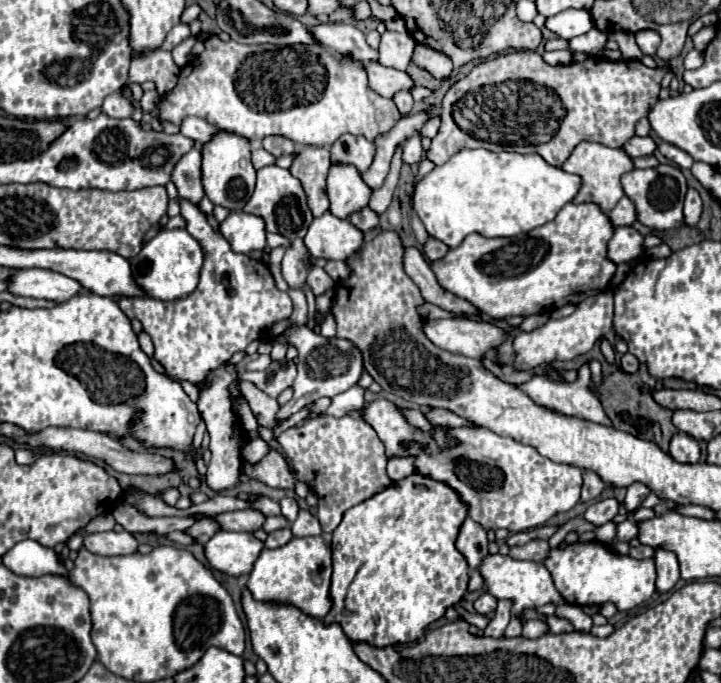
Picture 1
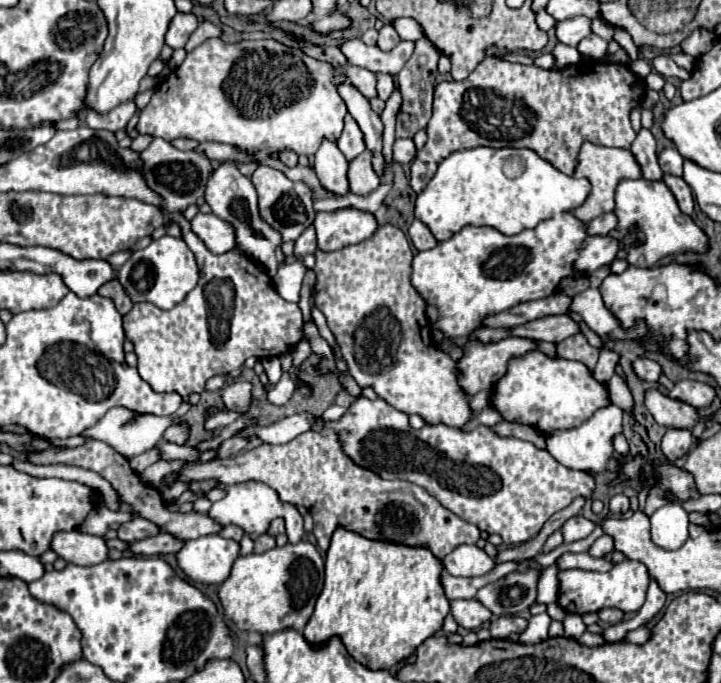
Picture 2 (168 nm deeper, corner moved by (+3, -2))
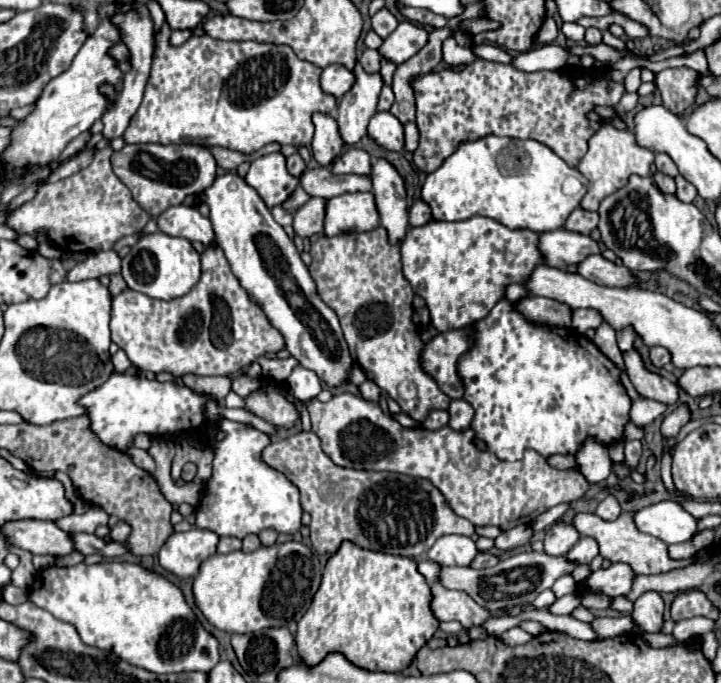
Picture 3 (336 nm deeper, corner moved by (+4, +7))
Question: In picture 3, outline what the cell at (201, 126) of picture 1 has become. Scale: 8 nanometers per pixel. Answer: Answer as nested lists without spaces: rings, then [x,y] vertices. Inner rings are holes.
[[[328,167],[306,169],[300,175],[302,189],[312,197],[338,197],[344,193],[370,191],[370,177],[354,177],[354,175],[334,175]]]

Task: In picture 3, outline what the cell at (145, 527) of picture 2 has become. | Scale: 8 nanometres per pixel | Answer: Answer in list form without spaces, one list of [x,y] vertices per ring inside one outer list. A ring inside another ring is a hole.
[[[118,521],[112,529],[110,529],[110,539],[114,541],[126,541],[132,533],[132,527],[126,521]]]

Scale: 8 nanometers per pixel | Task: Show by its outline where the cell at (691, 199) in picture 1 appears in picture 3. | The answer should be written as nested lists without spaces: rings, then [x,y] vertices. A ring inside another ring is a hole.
[[[676,175],[674,181],[676,181],[676,197],[684,203],[692,203],[692,199],[696,197],[694,185],[690,185],[682,175]]]

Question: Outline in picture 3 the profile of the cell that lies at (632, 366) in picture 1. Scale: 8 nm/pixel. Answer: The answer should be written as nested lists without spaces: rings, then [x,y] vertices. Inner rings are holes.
[[[652,347],[650,349],[650,361],[656,367],[664,367],[666,363],[670,363],[670,353],[666,349],[662,349],[662,347]]]

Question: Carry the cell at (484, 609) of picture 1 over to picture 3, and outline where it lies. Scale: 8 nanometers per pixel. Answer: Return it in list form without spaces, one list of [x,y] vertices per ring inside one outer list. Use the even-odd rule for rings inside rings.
[[[434,583],[430,587],[434,593],[432,609],[440,621],[456,619],[462,623],[464,629],[470,629],[470,627],[482,625],[490,617],[490,611],[478,605],[470,595],[456,589],[446,589],[440,583]]]

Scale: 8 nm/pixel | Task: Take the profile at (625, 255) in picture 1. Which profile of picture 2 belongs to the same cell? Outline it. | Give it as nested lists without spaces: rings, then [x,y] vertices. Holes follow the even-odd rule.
[[[589,236],[583,244],[583,250],[579,250],[579,258],[575,260],[575,270],[581,274],[591,274],[615,260],[615,254],[619,250],[619,242],[611,240],[609,236]]]

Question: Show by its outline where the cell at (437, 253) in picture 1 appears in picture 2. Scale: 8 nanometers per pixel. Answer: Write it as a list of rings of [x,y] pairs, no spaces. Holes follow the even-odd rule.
[[[413,220],[413,224],[409,226],[409,236],[411,236],[411,242],[415,244],[417,250],[429,250],[435,246],[435,238],[431,234],[431,230],[427,228],[427,224],[423,224],[421,220]]]

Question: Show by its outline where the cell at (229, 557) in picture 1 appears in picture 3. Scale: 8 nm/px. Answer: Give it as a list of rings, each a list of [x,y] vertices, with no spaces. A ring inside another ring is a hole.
[[[208,529],[174,533],[158,553],[160,565],[178,577],[194,577],[202,561],[218,551],[218,539],[220,537]]]

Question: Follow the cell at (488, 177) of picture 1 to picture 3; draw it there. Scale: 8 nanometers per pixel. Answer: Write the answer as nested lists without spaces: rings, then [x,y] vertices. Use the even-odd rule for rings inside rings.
[[[488,135],[476,141],[462,143],[434,173],[430,173],[422,185],[422,201],[430,205],[436,221],[464,221],[474,215],[490,217],[510,229],[532,229],[536,233],[560,229],[568,215],[580,205],[588,191],[588,181],[578,169],[568,167],[552,149],[546,145],[526,139],[496,137]]]

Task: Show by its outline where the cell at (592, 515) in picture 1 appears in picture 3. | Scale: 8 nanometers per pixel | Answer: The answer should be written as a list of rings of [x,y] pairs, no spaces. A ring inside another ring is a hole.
[[[556,521],[544,537],[544,553],[566,555],[576,545],[578,539],[580,539],[580,533],[574,529],[572,523]]]

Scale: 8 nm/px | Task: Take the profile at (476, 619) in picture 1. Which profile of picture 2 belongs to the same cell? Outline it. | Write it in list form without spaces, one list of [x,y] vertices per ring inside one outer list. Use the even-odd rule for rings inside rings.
[[[501,616],[501,618],[491,622],[489,632],[491,632],[493,638],[509,638],[511,634],[521,634],[525,628],[527,628],[527,620],[525,618]]]

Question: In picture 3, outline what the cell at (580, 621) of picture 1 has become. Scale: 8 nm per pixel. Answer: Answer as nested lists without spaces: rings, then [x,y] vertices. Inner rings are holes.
[[[512,627],[512,629],[508,629],[500,639],[506,641],[506,645],[522,645],[522,643],[530,641],[532,637],[534,637],[534,635],[526,633],[524,629],[520,629],[520,627]]]

